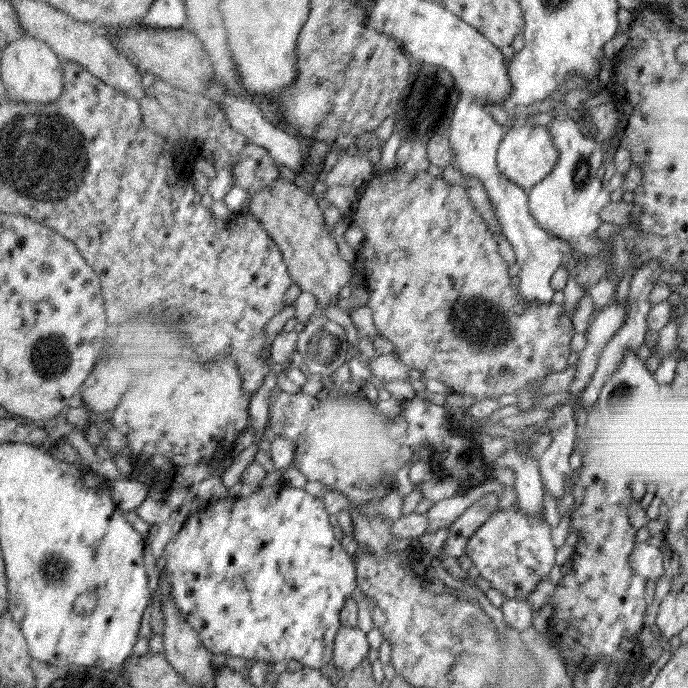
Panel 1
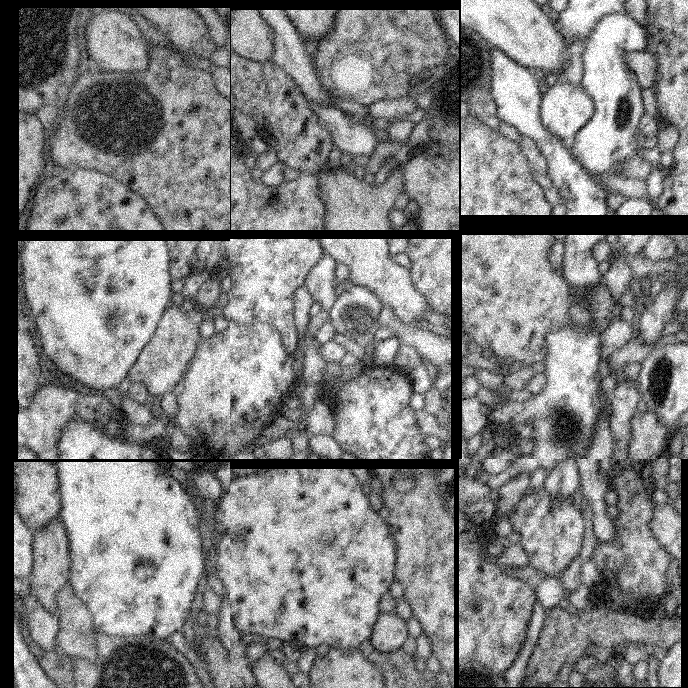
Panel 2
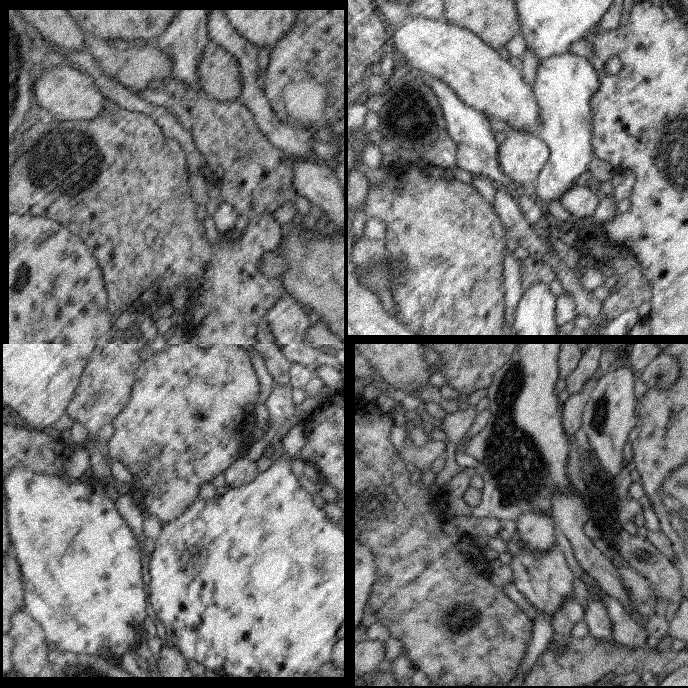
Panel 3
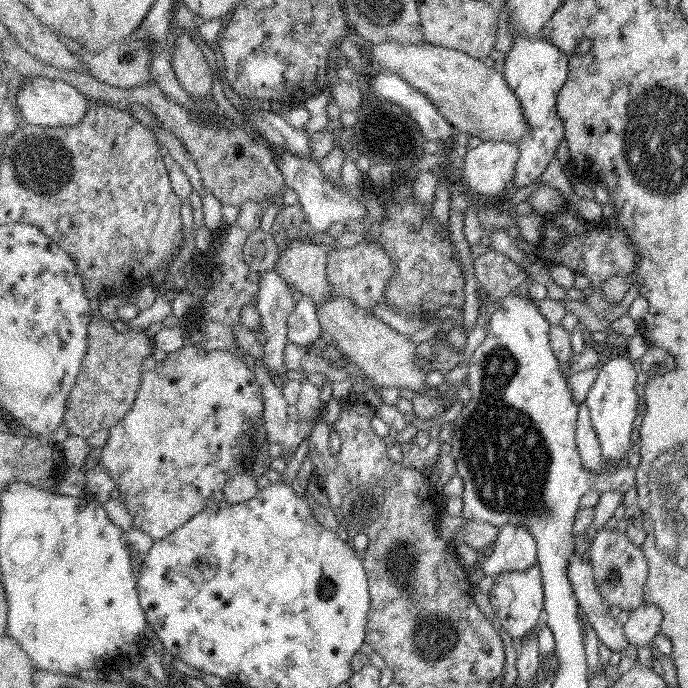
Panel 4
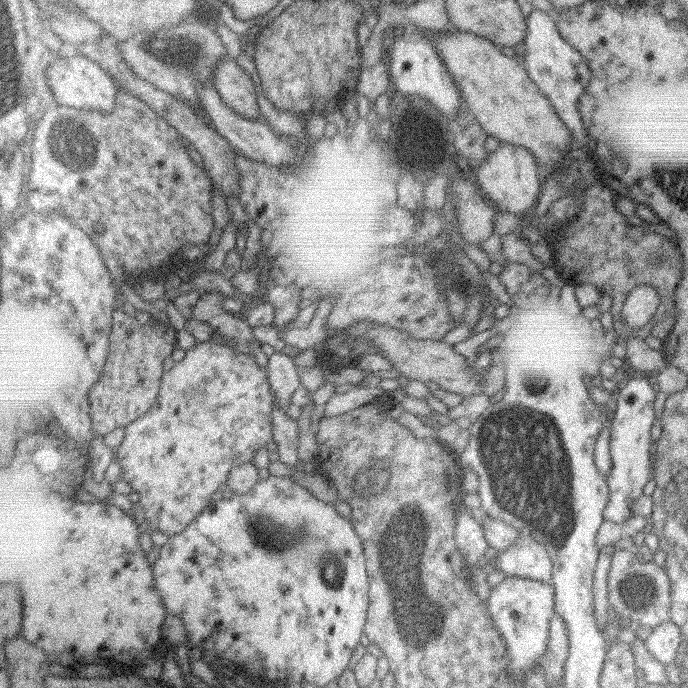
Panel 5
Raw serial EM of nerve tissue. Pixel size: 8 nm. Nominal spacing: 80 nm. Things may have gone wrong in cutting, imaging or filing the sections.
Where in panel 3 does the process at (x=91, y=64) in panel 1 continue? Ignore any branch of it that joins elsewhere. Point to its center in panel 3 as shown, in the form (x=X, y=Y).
(x=137, y=68)

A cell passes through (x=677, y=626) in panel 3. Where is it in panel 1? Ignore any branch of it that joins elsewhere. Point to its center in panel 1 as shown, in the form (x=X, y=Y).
(x=675, y=611)

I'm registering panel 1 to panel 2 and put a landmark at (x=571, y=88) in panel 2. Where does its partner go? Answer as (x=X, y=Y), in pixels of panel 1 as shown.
(x=531, y=137)

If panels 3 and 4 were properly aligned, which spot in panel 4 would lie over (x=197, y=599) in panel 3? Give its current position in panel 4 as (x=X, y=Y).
(x=200, y=608)

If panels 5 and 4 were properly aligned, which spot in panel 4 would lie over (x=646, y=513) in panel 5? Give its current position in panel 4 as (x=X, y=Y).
(x=630, y=490)

